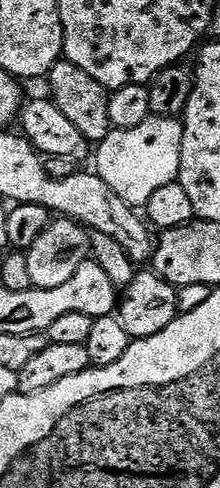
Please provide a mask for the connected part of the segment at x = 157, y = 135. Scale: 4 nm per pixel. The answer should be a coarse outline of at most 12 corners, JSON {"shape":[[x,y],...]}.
{"shape":[[148,116],[99,141],[96,175],[133,206],[180,175],[183,123]]}

